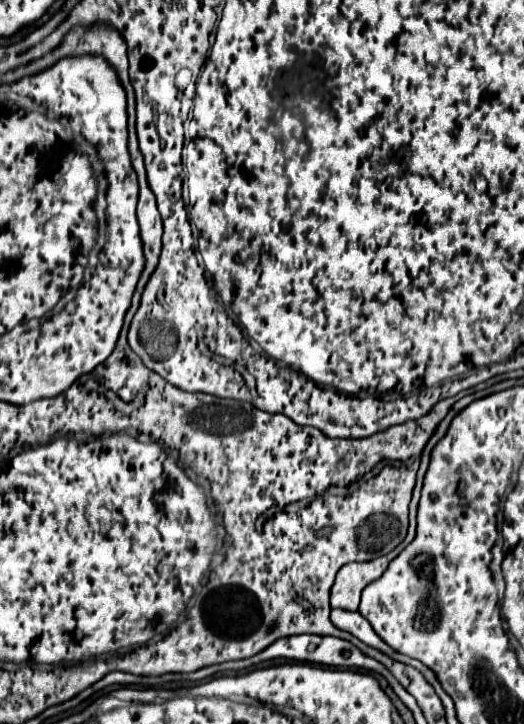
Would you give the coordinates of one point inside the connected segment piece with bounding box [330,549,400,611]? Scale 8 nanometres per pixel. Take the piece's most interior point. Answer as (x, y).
(352, 578)

